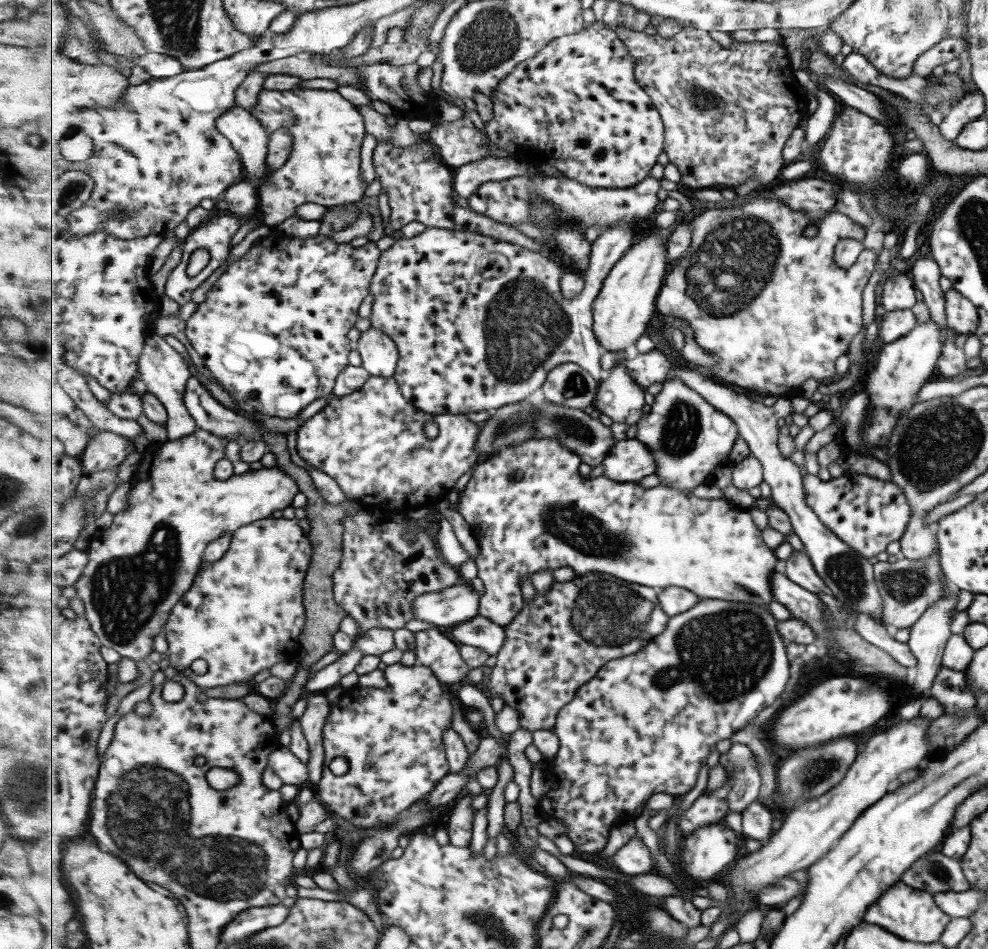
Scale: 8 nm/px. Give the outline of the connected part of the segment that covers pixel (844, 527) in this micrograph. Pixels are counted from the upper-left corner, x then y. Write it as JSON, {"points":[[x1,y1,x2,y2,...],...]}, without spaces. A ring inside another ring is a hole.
{"points":[[806,473,805,486,809,505,818,518,866,558,876,557,888,544,900,540,911,519,911,504,892,481,865,474,844,474,824,482,818,475]]}

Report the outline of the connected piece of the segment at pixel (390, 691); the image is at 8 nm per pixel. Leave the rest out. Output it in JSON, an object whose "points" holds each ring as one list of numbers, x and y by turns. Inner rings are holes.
{"points":[[395,663,388,666,385,673,388,689,358,685,345,689,324,727,327,760,322,782,317,788,317,799,328,808,331,816,340,816,350,827,357,826,365,832,387,827,389,822,399,820,418,801,428,797,452,769,445,735,454,724,454,704,446,698,447,687,432,668,420,663,411,666],[336,758,345,758,349,762,349,771,341,776,336,776,330,768]]}

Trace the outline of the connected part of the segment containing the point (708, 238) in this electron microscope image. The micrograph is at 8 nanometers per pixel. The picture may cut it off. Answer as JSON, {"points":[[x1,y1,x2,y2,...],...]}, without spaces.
{"points":[[760,197,758,199,749,199,747,204,743,206,726,206,725,208,722,208,722,206,714,206,714,210,709,210,702,215,695,217,693,221,691,222,692,228,693,228,693,244,690,248,690,252,688,252,688,256,684,257,683,259,680,259,677,262,674,262,674,266,670,266,672,269,670,270,670,274,666,276,666,286,665,289,661,291,661,296,658,299,657,304,659,305,659,312,665,316,667,315,674,315,677,317,682,317,686,321,690,322,693,330,694,330,694,338,696,342,698,343,698,346,702,348,703,350,706,350,709,354,716,354,718,358,720,358,720,363,713,369,710,367,704,367,699,366,699,370,703,370,704,373,710,374,711,377,714,378,720,378,722,381,722,384,732,386,736,389,739,389,740,391,745,392,747,394,748,391,751,393,760,393,761,395,774,395,778,398,793,398,795,396,802,396,802,386,810,380,810,378,815,378,819,382,825,382,829,381,830,378,836,378,836,367,835,362,840,356,843,356,848,352,848,346,850,346,850,342,852,342,852,338,860,332,860,328,862,328,862,290,864,290,864,286,866,286,866,282,868,282,868,278,870,278,870,274,872,274,872,270,875,270,876,266,876,254,872,252,872,250,862,250,860,256,858,256,856,262,850,266,850,268,840,268,838,264,834,261,834,249,836,247,836,244,844,239,854,239,859,242,862,242,864,238,866,238,866,230,862,228,862,224,856,222,855,220,852,220,849,218,848,215,844,215,841,213,832,213,832,214,826,214,822,220,820,220,820,224,818,224,818,234,815,236,815,238,808,238,806,234,804,234,804,230,806,230,806,227,810,225,810,216,808,214,804,214,804,212,796,212,796,210,792,210,792,207,788,206,788,204,784,204,784,202,780,202,780,199,765,199,764,197]]}

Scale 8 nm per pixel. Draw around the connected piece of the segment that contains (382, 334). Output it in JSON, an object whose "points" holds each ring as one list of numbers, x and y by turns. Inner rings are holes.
{"points":[[372,326,362,332,355,348,360,352,363,365,372,376,392,378,401,362,401,348,381,327]]}

